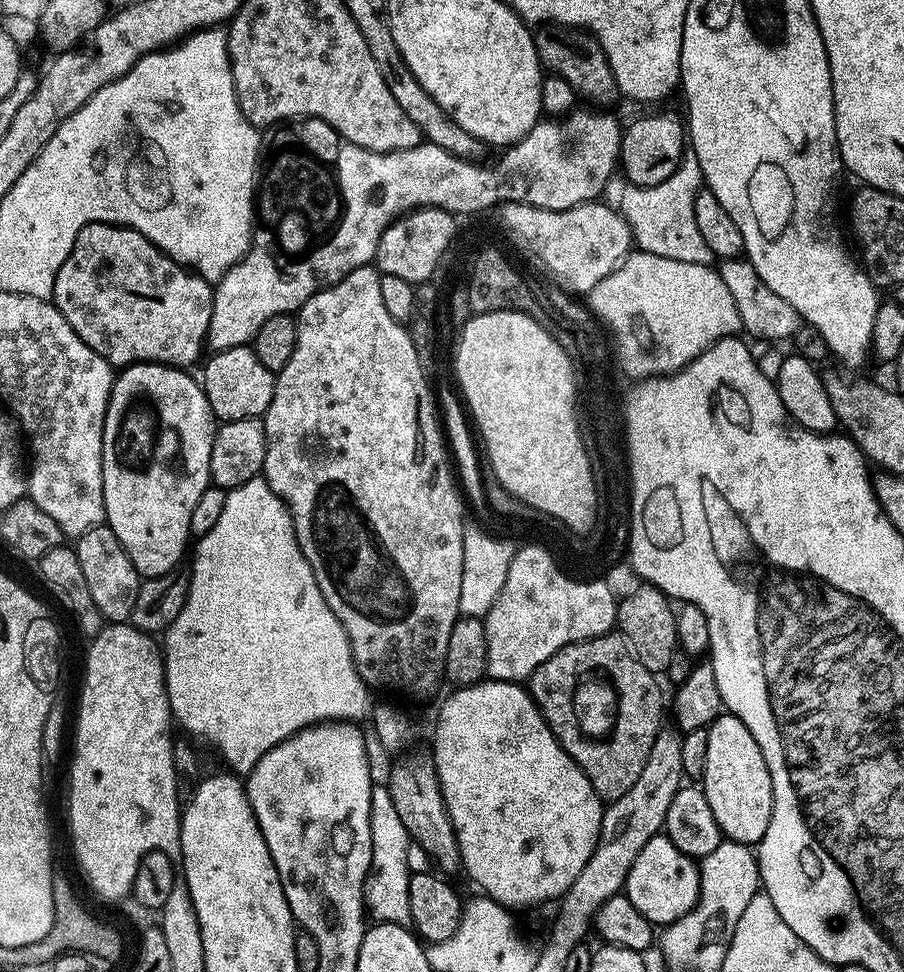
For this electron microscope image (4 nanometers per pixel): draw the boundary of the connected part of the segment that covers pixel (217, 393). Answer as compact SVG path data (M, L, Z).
M237 346L209 355L202 375L202 387L217 421L255 420L263 417L274 398L276 376L258 360L251 347Z

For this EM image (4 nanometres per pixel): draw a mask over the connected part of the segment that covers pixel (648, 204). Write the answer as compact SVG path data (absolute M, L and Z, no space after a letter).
M691 148L685 149L678 170L665 182L652 187L640 187L629 183L623 185L618 210L632 228L635 245L641 251L656 254L658 257L709 265L715 256L700 234L697 215L694 214L694 202L703 186L702 168L698 156Z

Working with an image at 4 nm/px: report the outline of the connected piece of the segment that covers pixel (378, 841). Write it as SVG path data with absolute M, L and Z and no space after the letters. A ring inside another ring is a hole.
M376 786L372 790L370 842L372 865L368 871L368 881L364 884L367 911L373 921L407 925L410 921L410 873L406 866L406 850L410 841L406 826L402 826L402 818L394 811L394 801L384 786Z

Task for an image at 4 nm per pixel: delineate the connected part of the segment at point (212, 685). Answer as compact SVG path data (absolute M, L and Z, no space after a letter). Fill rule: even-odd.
M263 475L250 478L242 486L231 489L226 498L226 506L218 517L218 522L205 536L195 541L196 553L192 556L190 565L191 580L189 582L188 597L182 606L181 612L166 631L162 640L164 661L164 684L168 687L168 705L172 711L172 719L177 725L185 728L189 737L197 736L208 744L213 744L220 751L220 756L228 760L227 767L236 774L247 774L254 770L258 758L266 754L274 746L278 746L286 738L293 736L295 732L301 732L309 724L322 724L329 720L342 720L345 722L359 721L359 716L369 711L368 692L369 685L365 684L358 670L354 666L350 638L338 622L334 610L322 598L322 590L318 590L318 582L310 570L310 562L302 554L298 546L298 538L294 530L292 515L287 506L270 490L270 486L264 481Z

